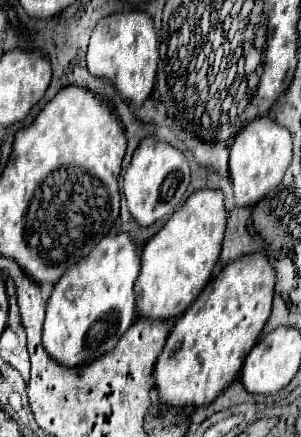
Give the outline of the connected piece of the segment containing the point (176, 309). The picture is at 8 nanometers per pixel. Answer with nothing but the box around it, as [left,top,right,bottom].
[134,189,224,319]

